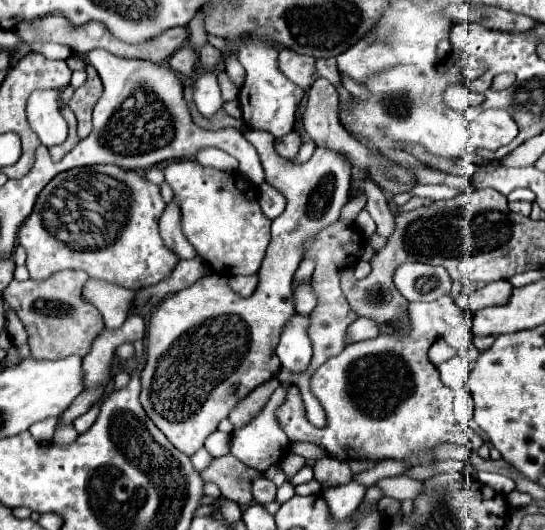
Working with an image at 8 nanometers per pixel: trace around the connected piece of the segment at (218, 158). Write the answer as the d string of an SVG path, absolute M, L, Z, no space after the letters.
M217 148L201 150L201 154L197 154L195 160L203 166L211 166L211 168L217 168L217 170L223 170L223 172L237 172L237 166L239 166L239 162L233 156L221 152Z

